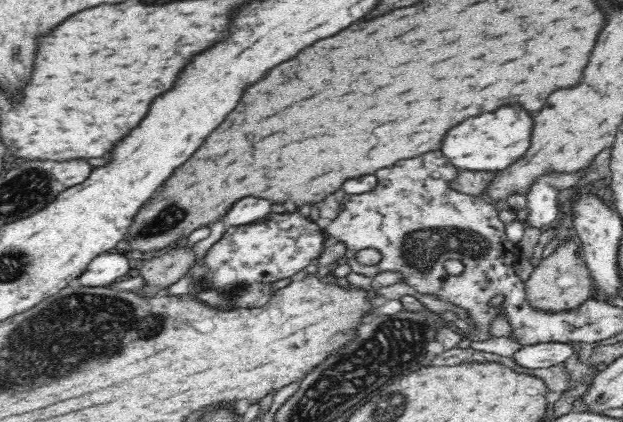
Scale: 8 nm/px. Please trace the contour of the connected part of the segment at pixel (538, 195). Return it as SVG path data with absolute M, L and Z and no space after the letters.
M586 165L584 169L576 173L556 173L548 171L540 175L530 191L526 193L528 215L525 219L525 227L537 227L544 230L556 219L559 213L557 195L562 189L574 187L581 177L584 177L591 167Z

